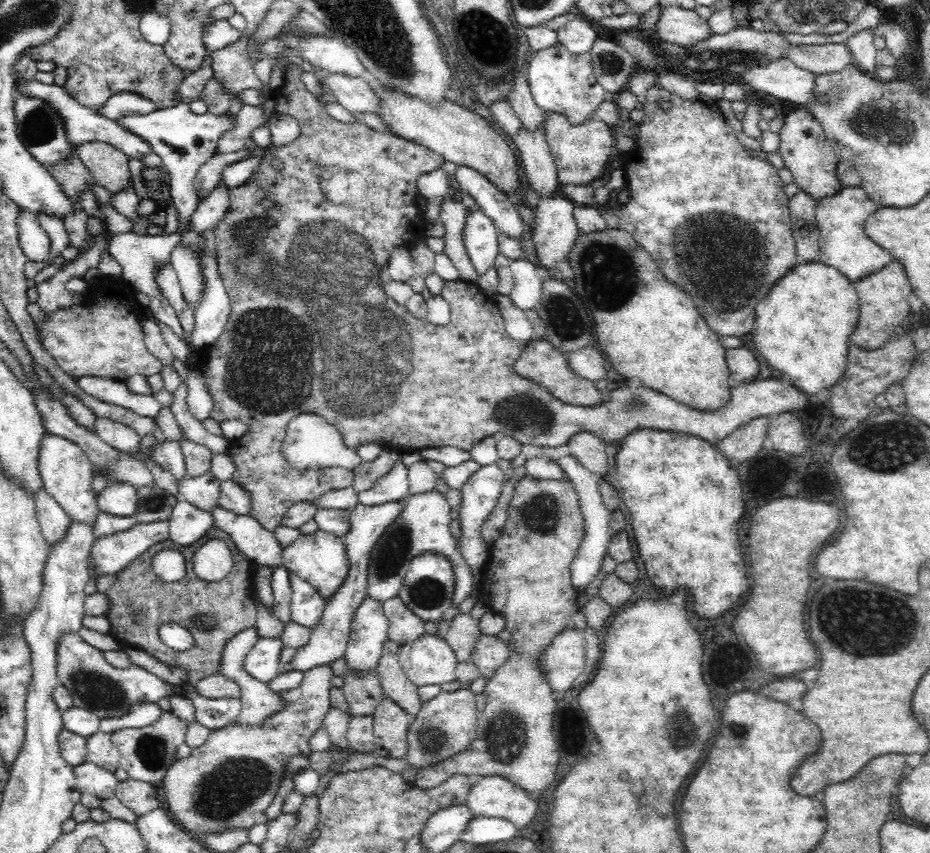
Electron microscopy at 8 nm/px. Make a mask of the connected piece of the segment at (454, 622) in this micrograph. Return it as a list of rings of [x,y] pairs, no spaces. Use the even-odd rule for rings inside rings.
[[[469,612],[458,613],[450,622],[450,628],[444,636],[444,640],[454,649],[458,662],[464,662],[471,658],[472,651],[476,646],[476,642],[484,635],[479,627],[479,620],[474,619]]]

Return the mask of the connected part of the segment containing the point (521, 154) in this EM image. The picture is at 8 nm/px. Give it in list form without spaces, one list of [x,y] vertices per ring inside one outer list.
[[[544,122],[534,130],[520,126],[510,142],[516,149],[521,170],[524,170],[522,174],[528,180],[530,188],[534,188],[541,198],[554,196],[558,185],[557,166],[545,139]]]

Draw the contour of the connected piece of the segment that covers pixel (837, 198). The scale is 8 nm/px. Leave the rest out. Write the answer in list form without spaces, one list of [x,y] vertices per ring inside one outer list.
[[[844,186],[835,195],[820,199],[816,204],[816,220],[820,227],[820,261],[836,268],[846,279],[853,283],[884,268],[894,258],[865,232],[868,216],[881,207],[859,186]]]

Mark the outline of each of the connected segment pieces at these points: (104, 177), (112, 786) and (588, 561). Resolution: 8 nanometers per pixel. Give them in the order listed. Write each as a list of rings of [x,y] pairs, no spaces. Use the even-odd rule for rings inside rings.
[[[100,141],[86,142],[76,152],[93,174],[95,183],[111,193],[124,190],[124,186],[130,182],[128,156],[111,144]]]
[[[85,760],[80,766],[74,767],[73,773],[81,793],[88,792],[100,800],[116,796],[119,781],[108,769],[100,768],[100,765]]]
[[[572,455],[552,459],[559,463],[560,468],[563,468],[564,472],[566,472],[569,481],[574,484],[574,489],[579,496],[579,507],[584,519],[584,536],[569,566],[572,585],[580,592],[584,591],[586,586],[594,580],[594,576],[600,572],[602,558],[607,553],[608,544],[611,543],[613,532],[609,525],[610,511],[607,509],[606,504],[604,504],[599,492],[599,480],[602,478],[600,475],[594,474],[587,468],[584,468],[583,464],[580,464],[580,461]]]

